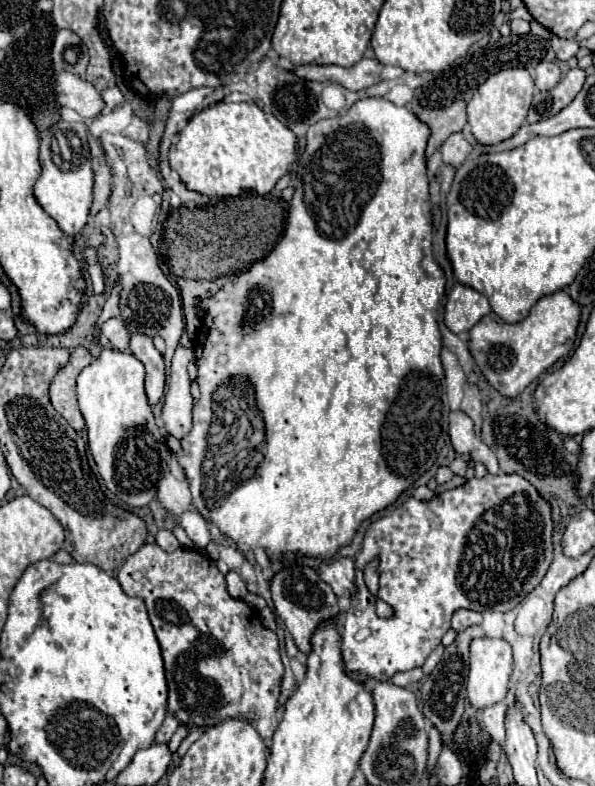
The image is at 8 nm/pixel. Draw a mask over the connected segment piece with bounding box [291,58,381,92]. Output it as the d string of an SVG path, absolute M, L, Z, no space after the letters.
M361 58L351 68L341 68L335 64L327 64L327 66L303 64L303 66L295 66L291 72L297 74L299 78L307 78L311 82L335 82L335 84L345 86L347 90L359 92L359 90L365 90L367 86L373 86L379 82L381 64L377 60Z

